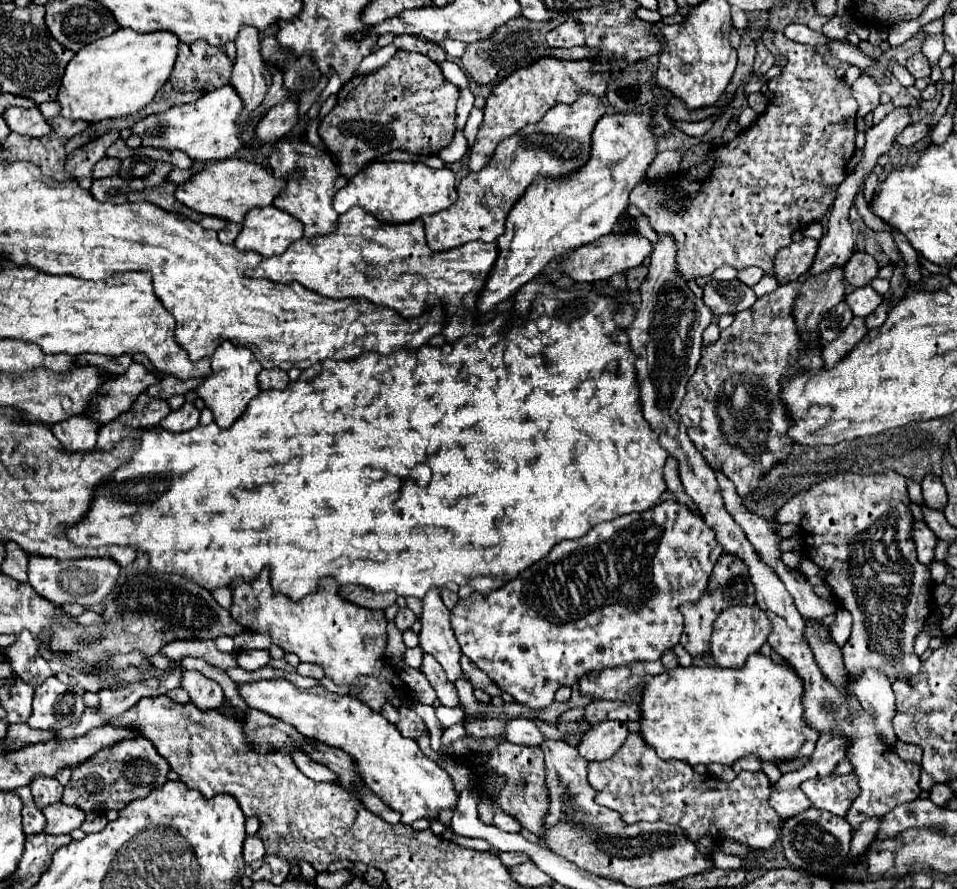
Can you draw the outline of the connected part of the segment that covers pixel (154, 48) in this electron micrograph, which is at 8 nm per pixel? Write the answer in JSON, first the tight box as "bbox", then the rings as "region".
{"bbox":[56,28,178,122],"region":[[[120,28],[112,36],[98,38],[86,44],[66,66],[62,76],[62,84],[58,88],[56,102],[60,104],[60,116],[70,120],[86,120],[86,122],[100,122],[104,118],[120,118],[130,116],[142,110],[146,104],[152,102],[154,94],[168,82],[174,60],[178,52],[178,38],[170,32],[152,32],[152,34],[138,34],[132,28]]]}

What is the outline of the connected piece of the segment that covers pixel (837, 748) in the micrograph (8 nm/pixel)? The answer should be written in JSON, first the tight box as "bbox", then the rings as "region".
{"bbox":[774,734,846,790],"region":[[[820,734],[816,742],[816,750],[810,756],[808,764],[804,764],[800,770],[782,774],[782,778],[774,784],[778,790],[790,790],[798,788],[804,780],[810,778],[824,778],[830,776],[840,760],[844,760],[846,754],[846,738],[832,734]]]}

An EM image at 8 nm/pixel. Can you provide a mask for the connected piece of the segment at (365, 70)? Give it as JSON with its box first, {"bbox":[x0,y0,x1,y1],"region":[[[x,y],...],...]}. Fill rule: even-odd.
{"bbox":[354,44,396,74],"region":[[[394,44],[384,46],[384,48],[380,48],[378,52],[374,52],[374,54],[366,56],[366,58],[358,64],[358,68],[354,70],[354,74],[370,74],[370,72],[376,72],[378,68],[386,66],[386,64],[388,64],[388,60],[390,60],[394,54],[396,54]]]}

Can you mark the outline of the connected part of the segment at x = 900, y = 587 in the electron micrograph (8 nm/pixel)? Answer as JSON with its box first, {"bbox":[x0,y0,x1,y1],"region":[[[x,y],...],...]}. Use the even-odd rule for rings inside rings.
{"bbox":[776,472,932,680],"region":[[[896,472],[874,476],[838,474],[790,498],[776,514],[778,522],[800,526],[806,556],[828,570],[826,582],[834,588],[838,604],[852,614],[854,628],[850,640],[842,648],[842,656],[846,670],[854,676],[866,668],[876,668],[886,672],[890,680],[904,680],[920,670],[920,658],[914,654],[914,638],[932,612],[932,580],[930,570],[916,558],[914,540],[906,526],[910,516],[906,506],[910,506],[906,480]]]}

